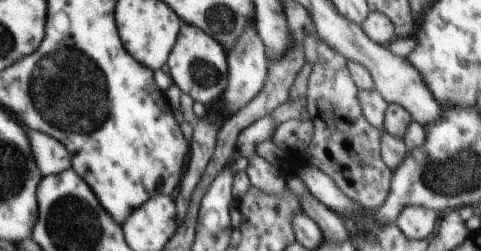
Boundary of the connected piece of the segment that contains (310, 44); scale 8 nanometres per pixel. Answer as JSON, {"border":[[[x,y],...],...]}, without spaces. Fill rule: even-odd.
{"border":[[[316,32],[304,36],[304,53],[305,61],[312,65],[312,73],[308,78],[308,102],[314,102],[318,110],[317,117],[312,120],[314,134],[312,134],[312,142],[306,152],[309,163],[322,170],[326,176],[330,176],[340,191],[360,207],[372,210],[382,206],[390,191],[390,178],[392,178],[392,171],[382,161],[380,154],[380,138],[382,138],[380,134],[382,134],[383,128],[372,127],[372,124],[368,124],[368,120],[364,118],[358,101],[358,88],[346,66],[348,61],[342,57],[342,54],[334,52],[330,46],[326,46],[318,38]]]}

